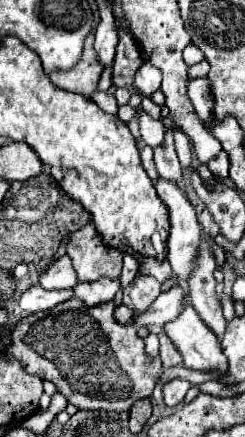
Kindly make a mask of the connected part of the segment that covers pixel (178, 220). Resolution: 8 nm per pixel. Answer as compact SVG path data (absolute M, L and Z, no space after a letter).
M158 177L154 187L170 211L172 227L168 237L168 261L174 273L180 275L180 279L188 279L202 237L202 227L196 219L192 203L176 183Z

